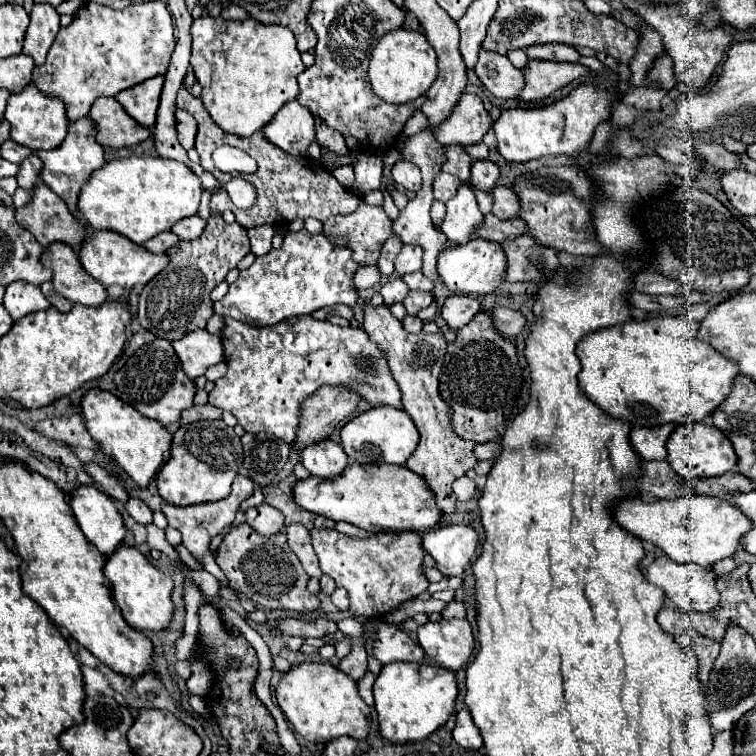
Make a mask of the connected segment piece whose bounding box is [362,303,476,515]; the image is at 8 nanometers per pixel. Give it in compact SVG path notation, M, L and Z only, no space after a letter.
M364 303L364 323L362 327L374 339L380 347L380 351L386 355L390 371L394 379L400 385L402 391L402 403L406 413L412 417L418 433L420 433L420 443L416 451L410 455L406 461L406 467L418 475L422 475L432 491L436 493L436 503L442 509L444 515L454 513L454 491L452 483L466 473L466 469L476 465L476 457L472 453L474 443L464 441L454 433L452 427L452 411L448 403L440 397L438 391L438 375L444 365L444 353L446 353L446 339L442 333L420 333L412 335L402 327L402 321L398 321L388 305L372 307L372 303Z

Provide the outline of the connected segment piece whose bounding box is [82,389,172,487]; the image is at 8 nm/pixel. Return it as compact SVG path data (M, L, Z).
M90 389L82 399L82 415L88 433L100 445L100 449L112 457L140 487L148 487L148 483L164 467L166 459L170 459L172 435L166 431L166 427L154 419L144 417L110 391Z

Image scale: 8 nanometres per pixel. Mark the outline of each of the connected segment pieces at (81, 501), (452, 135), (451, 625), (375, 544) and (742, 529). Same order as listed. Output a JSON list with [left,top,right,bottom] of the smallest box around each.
[[70,487,128,555],[438,93,492,145],[418,619,474,671],[310,529,428,619],[614,495,752,567]]

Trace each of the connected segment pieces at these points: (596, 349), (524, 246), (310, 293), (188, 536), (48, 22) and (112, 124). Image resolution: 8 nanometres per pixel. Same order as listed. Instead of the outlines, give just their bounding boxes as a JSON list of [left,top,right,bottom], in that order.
[[578,315,738,427],[502,235,558,281],[214,229,358,325],[160,475,254,581],[24,3,60,65],[90,99,150,147]]

